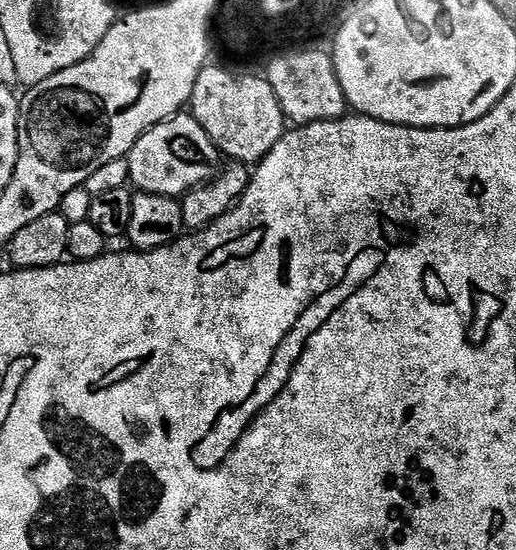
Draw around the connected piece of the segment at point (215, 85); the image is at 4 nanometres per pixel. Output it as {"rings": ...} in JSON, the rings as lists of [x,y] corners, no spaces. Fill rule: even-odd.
{"rings":[[[203,67],[197,85],[193,85],[189,111],[220,152],[239,163],[258,165],[285,133],[282,105],[262,74],[238,75],[227,67]]]}

